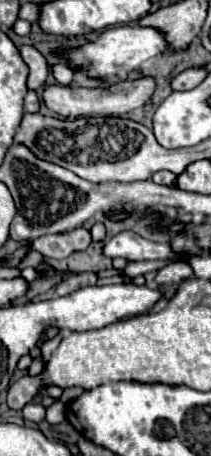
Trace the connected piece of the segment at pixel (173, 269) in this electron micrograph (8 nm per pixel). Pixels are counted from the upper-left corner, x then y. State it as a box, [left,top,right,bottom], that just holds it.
[156,263,192,285]

